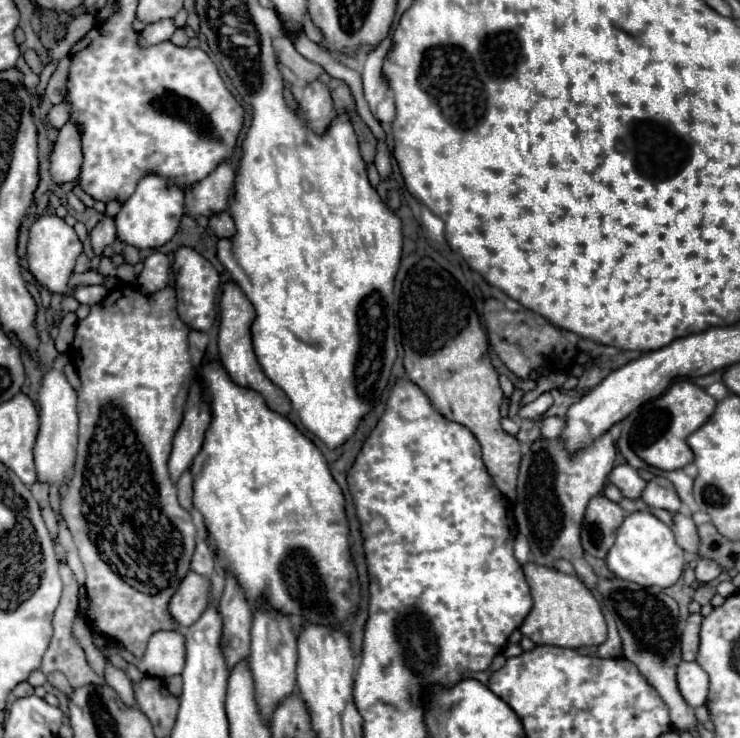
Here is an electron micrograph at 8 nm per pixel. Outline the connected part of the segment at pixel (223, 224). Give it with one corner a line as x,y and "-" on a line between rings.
220,212
220,214
214,214
210,218
210,230
218,236
218,238
232,238
236,234
236,226
234,226
234,220
228,212

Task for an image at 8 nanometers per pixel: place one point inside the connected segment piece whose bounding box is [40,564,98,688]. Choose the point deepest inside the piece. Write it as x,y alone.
64,653

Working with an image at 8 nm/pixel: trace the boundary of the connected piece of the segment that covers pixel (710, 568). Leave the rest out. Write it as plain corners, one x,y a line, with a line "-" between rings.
698,558
698,564
696,564
696,580
706,584
710,580
714,580
722,570
720,566
714,562
714,560
706,560
706,558

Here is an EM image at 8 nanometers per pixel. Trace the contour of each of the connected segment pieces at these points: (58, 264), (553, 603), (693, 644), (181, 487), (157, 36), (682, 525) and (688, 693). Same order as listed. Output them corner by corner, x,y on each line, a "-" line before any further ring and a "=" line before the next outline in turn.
38,216
36,222
30,228
30,240
28,240
28,270
32,276
52,294
66,294
68,292
68,280
74,270
76,258
82,254
82,242
78,240
72,226
68,226
58,216
=
532,562
524,566
524,576
530,586
534,606
526,616
524,624
520,626
520,630
524,636
534,640
534,644
588,648
588,646
600,646
606,640
608,630
600,604
576,576
568,576
=
690,614
690,618
686,620
684,632
682,632
682,658
684,660
696,660
696,652
698,652
698,634
700,634
700,622
702,622
702,614
=
186,470
180,480
176,482
178,486
178,500
180,500
180,506
186,508
186,510
192,510
192,474
190,470
=
164,18
164,20
152,22
142,30
142,46
152,46
162,40
170,40
174,30
176,30
174,18
=
676,512
676,514
672,514
672,522
674,522
672,532
676,536
676,544
680,548
684,548
686,552
696,554
700,540
698,540
698,532
696,532
696,526
694,526
692,518
682,514
682,512
=
682,662
678,666
678,688
684,700
692,708
702,706
706,702
706,696
708,696
706,686
708,686
706,672
696,662

